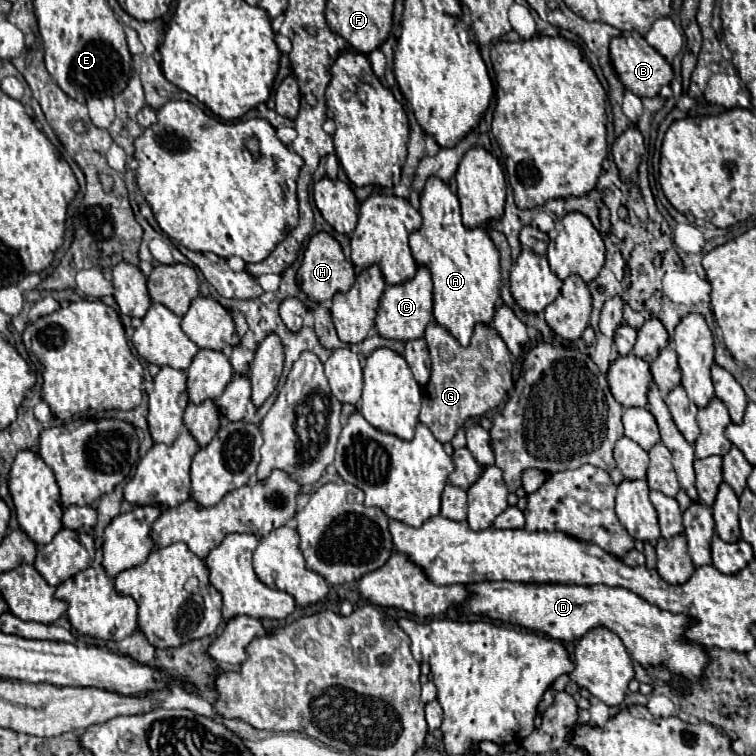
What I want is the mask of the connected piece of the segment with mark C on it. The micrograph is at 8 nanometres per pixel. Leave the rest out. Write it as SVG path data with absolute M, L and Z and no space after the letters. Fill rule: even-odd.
M420 266L416 276L398 286L386 286L384 296L380 300L380 308L376 314L376 328L382 338L410 342L424 336L426 326L432 320L432 288L430 288L430 272Z

